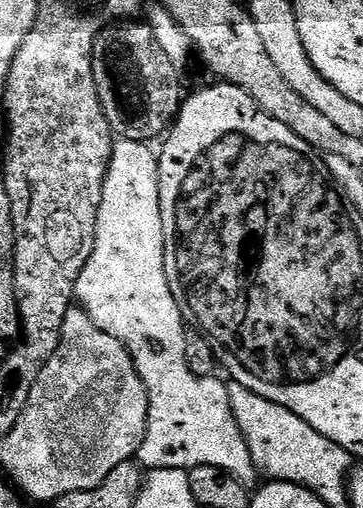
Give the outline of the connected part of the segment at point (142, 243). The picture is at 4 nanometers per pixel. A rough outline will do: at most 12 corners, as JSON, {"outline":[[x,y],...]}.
{"outline":[[120,141],[74,297],[148,398],[139,464],[256,471],[192,373],[164,274],[158,157]]}

